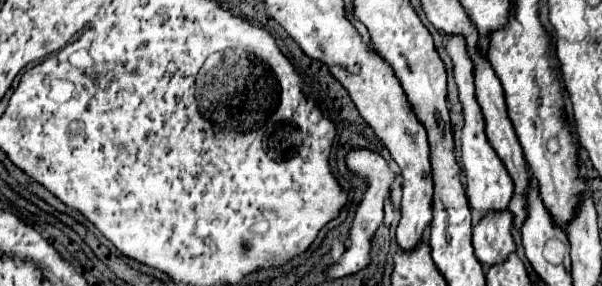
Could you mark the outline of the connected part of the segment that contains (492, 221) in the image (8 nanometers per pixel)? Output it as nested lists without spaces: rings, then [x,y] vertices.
[[[508,210],[498,214],[490,212],[476,224],[472,234],[472,246],[478,262],[484,268],[502,264],[516,250],[510,228],[512,228],[512,214]]]

